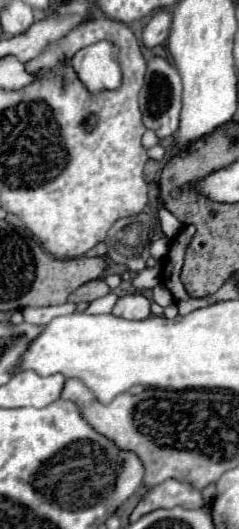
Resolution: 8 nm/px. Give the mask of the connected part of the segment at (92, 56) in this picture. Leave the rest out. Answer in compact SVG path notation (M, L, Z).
M97 42L79 50L69 64L77 70L81 82L93 92L115 90L121 84L121 68L115 60L117 50L111 42Z

